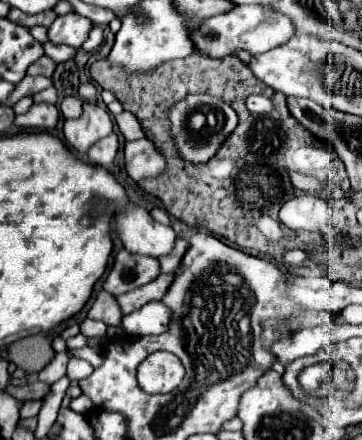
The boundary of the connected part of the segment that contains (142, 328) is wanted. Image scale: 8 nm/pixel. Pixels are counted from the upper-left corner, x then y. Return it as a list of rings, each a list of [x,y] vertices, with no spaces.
[[[151,301],[141,309],[123,317],[121,327],[129,335],[159,335],[167,331],[169,325],[169,309],[161,301]]]

